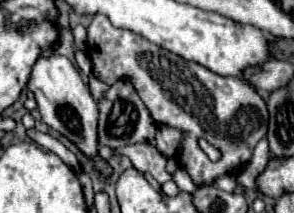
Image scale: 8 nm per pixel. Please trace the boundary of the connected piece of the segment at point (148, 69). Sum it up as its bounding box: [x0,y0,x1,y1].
[88,16,268,186]

